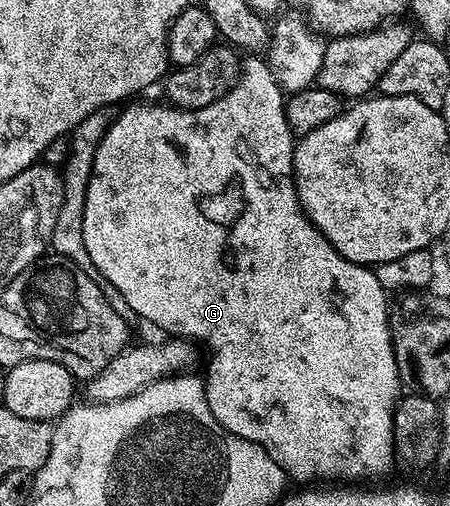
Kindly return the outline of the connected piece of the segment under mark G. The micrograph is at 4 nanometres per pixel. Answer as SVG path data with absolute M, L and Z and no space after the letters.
M255 56L255 74L251 74L251 78L246 78L246 76L244 76L244 75L243 75L243 74L242 74L242 73L240 73L240 76L239 76L239 80L238 80L238 82L236 82L236 83L235 83L235 86L234 86L234 87L233 87L233 89L232 89L232 90L228 90L228 91L227 91L227 94L226 94L226 95L225 95L225 96L221 96L221 100L217 100L217 101L216 101L216 102L214 102L214 103L213 103L213 104L209 104L209 105L208 105L208 106L206 106L206 107L205 107L205 108L201 108L201 109L200 109L200 110L189 110L189 111L186 111L186 114L184 114L184 111L182 111L182 110L180 110L180 109L178 109L178 108L166 108L166 109L167 109L167 110L146 110L146 108L145 108L145 107L143 107L143 106L131 106L131 105L135 105L135 104L127 104L127 105L124 105L124 106L123 106L123 107L122 107L122 109L120 109L120 110L123 110L123 109L124 109L124 110L123 110L123 111L121 111L121 112L120 112L120 114L118 114L118 113L116 113L116 114L115 114L115 115L114 115L114 117L112 117L112 120L111 120L111 127L110 127L110 128L109 128L109 129L107 129L107 131L106 131L106 132L105 132L105 136L104 136L104 137L103 137L103 139L102 139L102 140L101 140L101 144L100 144L100 145L99 145L99 147L98 147L98 148L97 148L97 152L96 152L96 153L95 153L95 159L94 159L94 160L93 160L93 164L92 164L92 165L91 165L91 169L90 169L90 172L91 172L91 179L90 179L90 180L89 180L89 188L88 188L88 189L87 189L87 195L86 195L86 196L85 196L85 220L84 220L84 221L83 221L83 231L84 231L84 232L85 232L85 249L87 249L87 250L88 250L88 252L89 252L89 257L91 257L91 259L93 259L93 264L94 264L94 265L95 265L95 267L96 267L96 268L97 268L97 272L101 272L101 276L105 276L105 280L109 280L109 284L113 284L113 288L117 288L117 292L121 292L121 296L125 296L125 300L126 300L126 302L128 302L128 303L129 303L129 308L133 308L133 312L137 312L137 313L138 313L138 314L139 314L139 316L140 316L140 319L142 319L142 321L143 321L143 322L144 322L144 323L145 323L145 322L146 322L146 321L147 321L147 322L152 322L152 324L153 324L153 325L155 325L155 326L156 326L156 328L157 328L157 329L159 329L159 330L164 330L164 332L165 332L165 333L164 333L164 335L167 335L167 336L174 336L174 337L177 337L177 338L181 338L181 339L184 339L184 340L190 340L190 341L191 341L191 342L192 342L192 343L195 343L195 344L200 344L200 343L199 343L199 342L204 342L204 344L205 344L205 345L207 345L207 350L208 350L208 352L209 352L209 353L211 353L211 359L209 359L209 360L208 360L208 362L207 362L207 374L206 374L206 373L205 373L205 381L204 381L204 384L203 384L203 387L204 387L204 388L205 388L205 396L206 396L206 397L207 397L207 399L208 399L208 400L209 400L209 412L213 412L213 416L214 416L214 417L215 417L215 419L216 419L216 420L217 420L217 424L221 424L221 428L225 428L225 429L226 429L226 430L227 430L227 431L229 431L229 432L230 432L230 433L231 433L231 434L236 434L236 435L237 435L237 436L241 436L241 437L242 437L242 438L244 438L244 439L245 439L245 440L249 440L249 441L250 441L250 442L252 442L252 443L253 443L253 444L257 444L257 445L258 445L258 446L260 446L260 447L261 447L261 448L265 448L265 452L269 452L269 456L273 456L273 460L274 460L274 461L275 461L275 462L276 462L276 464L277 464L277 465L279 465L279 467L281 467L281 468L282 468L282 470L283 470L283 473L284 473L284 474L286 474L286 475L287 475L287 477L288 477L288 479L290 479L290 481L291 481L291 482L292 482L292 483L295 483L295 482L299 482L299 483L295 483L295 484L319 484L319 483L322 483L322 482L319 482L319 481L321 481L321 480L322 480L322 478L335 478L335 479L331 479L331 480L338 480L338 481L339 481L339 482L340 482L340 483L343 483L343 484L351 484L351 483L354 483L354 482L355 482L355 481L356 481L356 480L367 480L367 479L363 479L363 478L379 478L379 477L381 477L381 476L382 476L382 474L387 474L387 473L389 473L389 472L390 472L390 470L391 470L391 461L393 461L393 460L394 460L394 461L396 461L396 458L397 458L397 455L396 455L396 453L395 453L395 437L394 437L394 436L393 436L393 412L394 412L394 411L395 411L395 403L396 403L396 402L398 402L398 401L399 401L399 399L400 399L400 397L401 397L401 383L400 383L400 380L399 380L399 369L398 369L398 368L397 368L397 360L396 360L396 359L395 359L395 353L394 353L394 352L393 352L393 344L392 344L392 343L391 343L391 319L390 319L390 317L389 317L389 294L388 294L388 291L386 291L386 290L384 290L384 288L383 288L383 287L382 287L382 286L381 286L381 282L380 282L380 281L379 281L379 279L378 279L378 276L377 276L377 274L376 274L376 271L375 271L375 270L374 270L374 269L372 269L372 267L369 267L369 266L358 266L358 265L357 265L357 263L355 263L355 262L350 262L350 261L349 261L349 260L345 260L345 259L344 259L344 258L343 258L343 257L342 257L342 256L340 256L340 254L339 254L339 253L338 253L338 252L337 252L337 248L333 248L333 244L329 244L329 240L325 240L325 236L324 236L324 235L323 235L323 233L321 233L321 231L319 231L319 230L318 230L318 229L317 229L317 227L315 227L315 225L314 225L314 224L312 224L312 222L310 222L310 220L309 220L309 219L308 219L308 218L307 218L307 213L305 213L305 212L304 212L304 211L303 211L303 205L302 205L302 204L301 204L301 203L299 203L299 197L298 197L298 196L297 196L297 192L296 192L296 191L295 191L295 173L294 173L294 172L293 172L293 156L294 156L294 155L295 155L295 143L296 143L296 141L297 141L297 138L296 138L296 135L295 135L295 134L294 134L294 133L293 133L293 131L292 131L292 129L291 129L291 125L289 125L289 124L288 124L288 122L287 122L287 107L286 107L286 105L285 105L285 91L284 91L284 90L283 90L283 89L281 89L281 87L280 87L280 86L279 86L279 85L278 85L278 84L277 84L277 82L276 82L276 80L275 80L275 77L274 77L274 76L273 76L273 74L272 74L272 72L271 72L271 68L270 68L270 66L268 66L268 65L267 65L267 63L266 63L266 61L264 61L264 59L263 59L263 58L262 58L262 57L259 57L259 56Z

